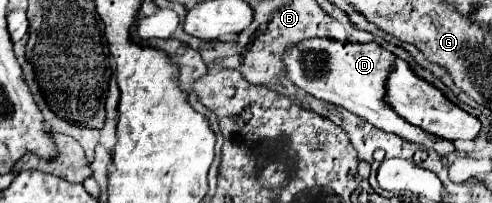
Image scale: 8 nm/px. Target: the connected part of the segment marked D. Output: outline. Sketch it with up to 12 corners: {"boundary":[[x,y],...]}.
{"boundary":[[302,40],[288,80],[384,132],[440,138],[384,102],[396,56],[376,42]]}

